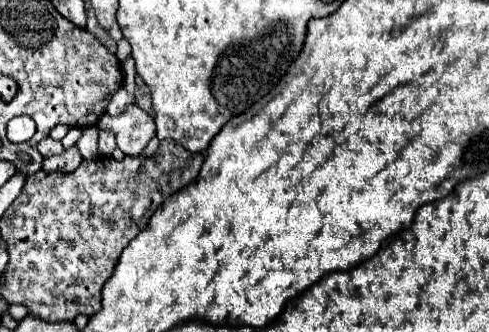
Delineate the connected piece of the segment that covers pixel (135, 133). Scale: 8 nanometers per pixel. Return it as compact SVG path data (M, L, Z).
M131 105L123 115L117 115L117 117L103 115L98 122L98 127L113 129L117 137L117 147L131 157L141 155L149 139L155 137L153 117L143 109L139 109L137 105Z

